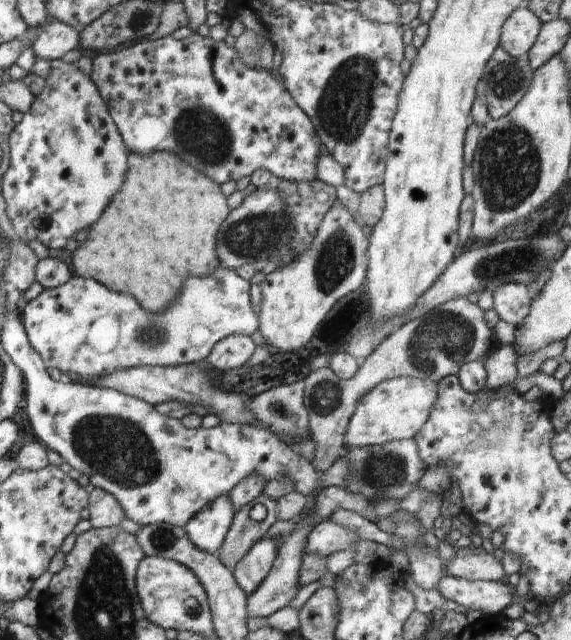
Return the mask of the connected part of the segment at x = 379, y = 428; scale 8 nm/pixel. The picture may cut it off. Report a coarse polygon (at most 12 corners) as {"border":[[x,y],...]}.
{"border":[[397,377],[362,396],[343,446],[415,438],[438,382]]}

